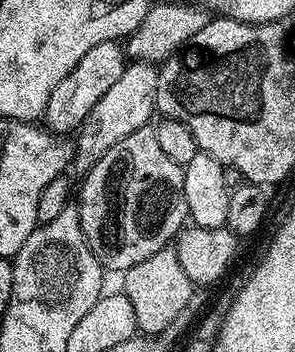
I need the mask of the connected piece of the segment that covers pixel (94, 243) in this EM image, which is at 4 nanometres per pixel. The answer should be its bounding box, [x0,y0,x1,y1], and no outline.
[77,126,188,273]

